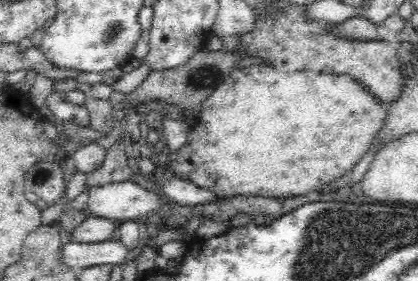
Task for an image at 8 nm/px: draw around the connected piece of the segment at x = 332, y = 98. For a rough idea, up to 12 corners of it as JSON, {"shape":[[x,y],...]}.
{"shape":[[234,67],[162,158],[224,199],[344,176],[388,106],[345,75]]}

